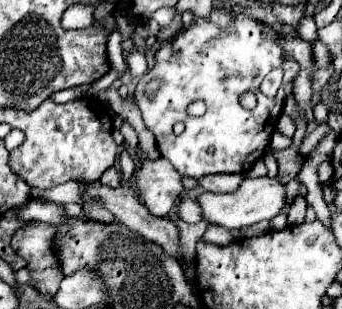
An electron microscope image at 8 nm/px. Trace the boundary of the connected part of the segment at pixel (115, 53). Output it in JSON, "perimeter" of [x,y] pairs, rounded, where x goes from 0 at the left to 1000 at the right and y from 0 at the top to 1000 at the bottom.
{"perimeter":[[[336,91],[319,117],[319,136],[313,136],[313,181],[319,181],[325,214],[336,214],[354,246],[365,233],[365,188],[360,188],[360,162],[354,162],[348,136],[354,136],[354,104],[348,104],[348,91]]]}

